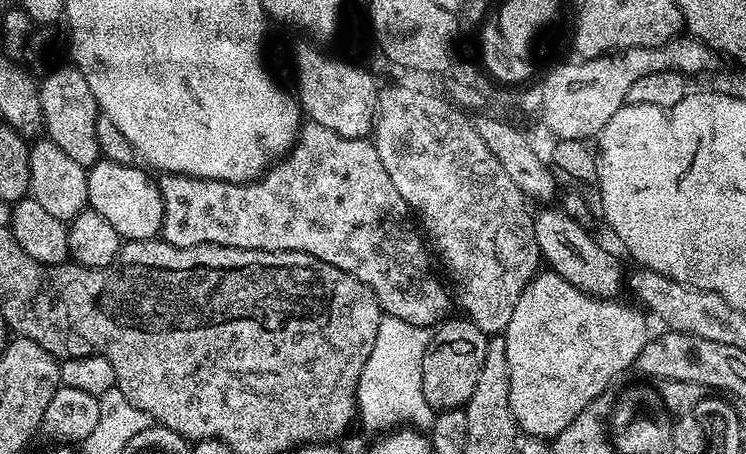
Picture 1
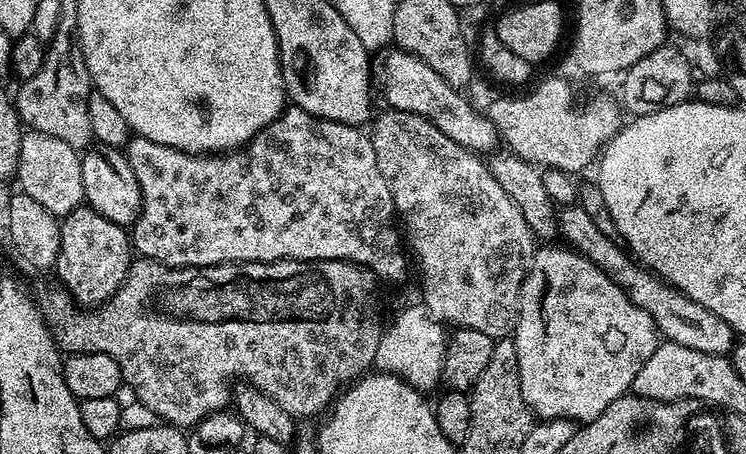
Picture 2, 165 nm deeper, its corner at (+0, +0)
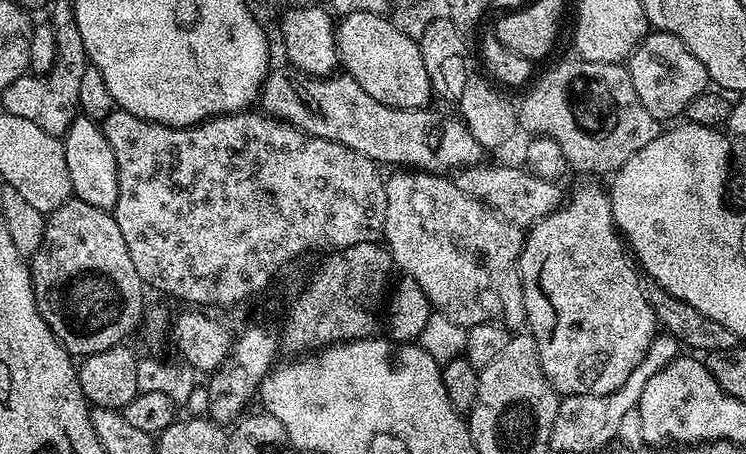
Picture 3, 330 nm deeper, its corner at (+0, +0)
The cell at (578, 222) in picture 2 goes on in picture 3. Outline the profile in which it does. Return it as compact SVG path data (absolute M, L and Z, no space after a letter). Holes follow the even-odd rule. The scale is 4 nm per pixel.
M492 164L489 168L484 167L459 169L454 176L458 190L470 194L476 200L483 200L496 215L501 216L503 220L509 220L521 230L531 229L542 217L555 212L561 203L561 185L557 181L534 178L534 174L520 166L507 168L504 164Z

